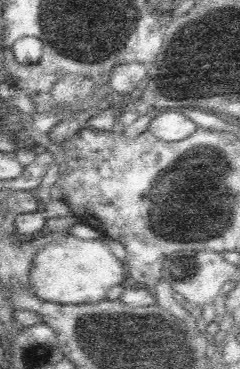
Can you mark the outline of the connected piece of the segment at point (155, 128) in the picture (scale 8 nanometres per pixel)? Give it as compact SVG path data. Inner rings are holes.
M167 111L152 118L148 130L157 138L165 141L181 141L189 137L197 129L197 125L177 111Z

